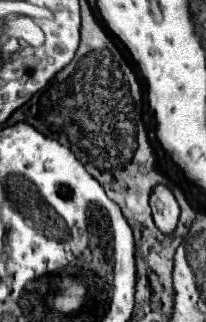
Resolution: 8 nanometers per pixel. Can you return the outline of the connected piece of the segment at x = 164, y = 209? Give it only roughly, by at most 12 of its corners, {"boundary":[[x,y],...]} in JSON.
{"boundary":[[156,184],[150,206],[156,226],[174,232],[180,208],[172,190]]}

